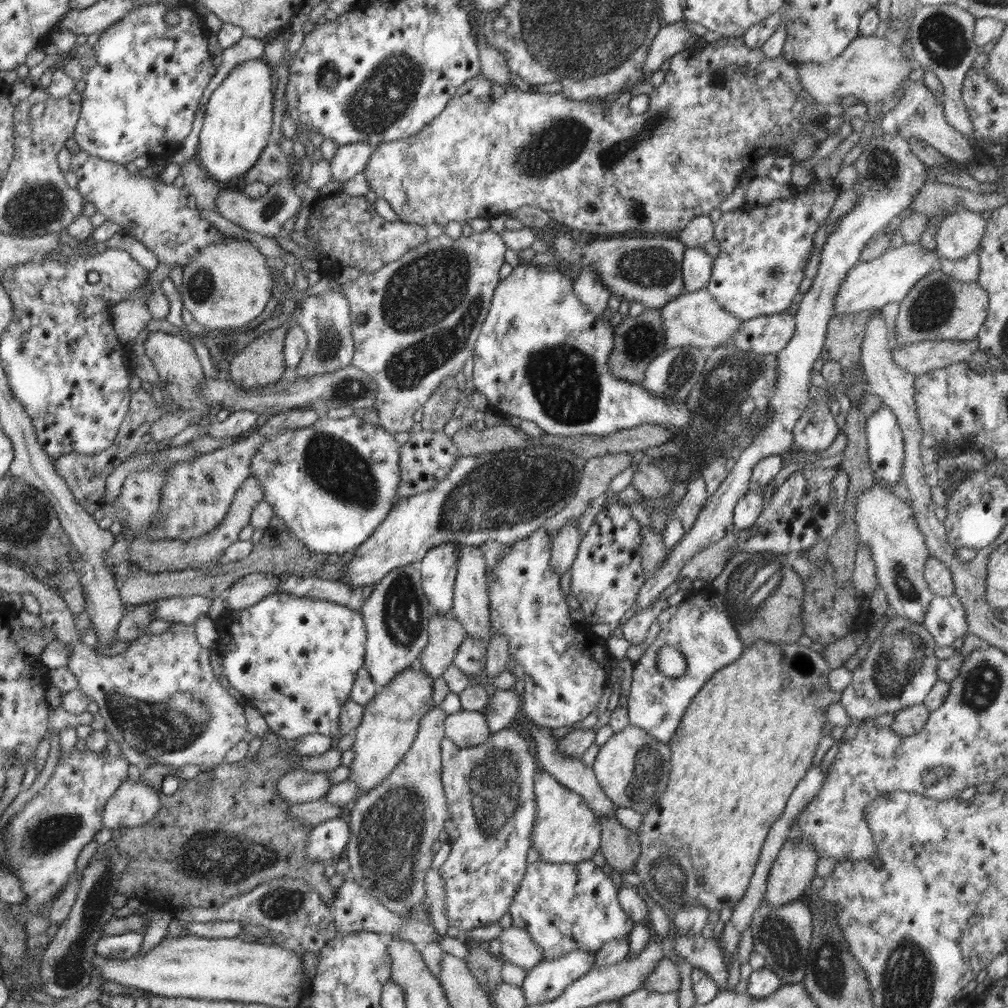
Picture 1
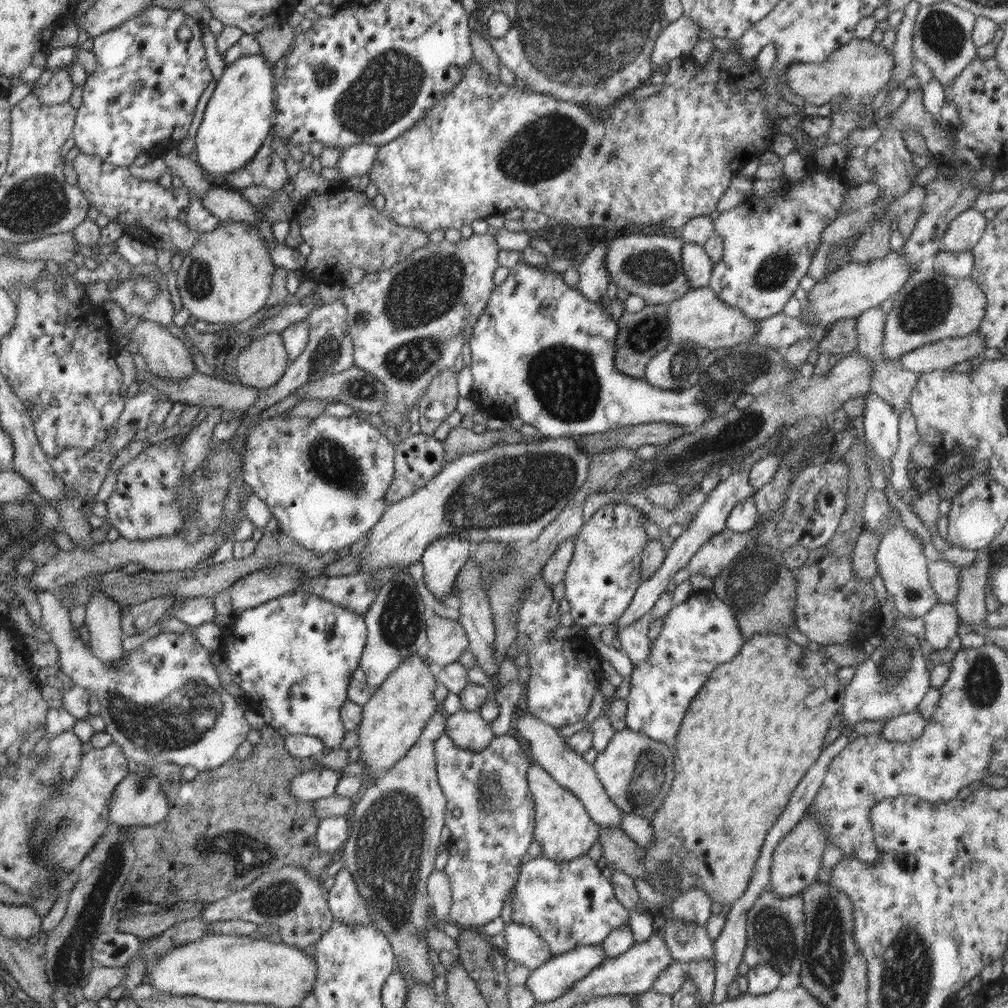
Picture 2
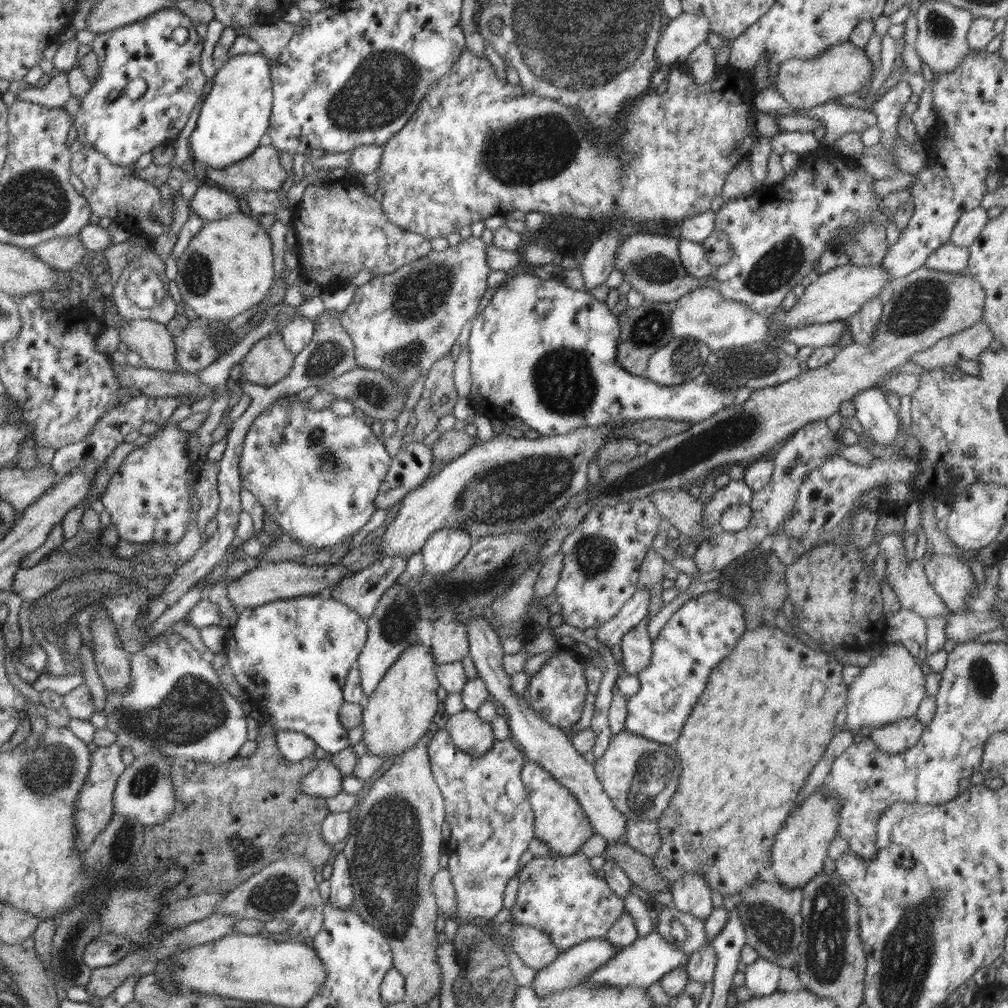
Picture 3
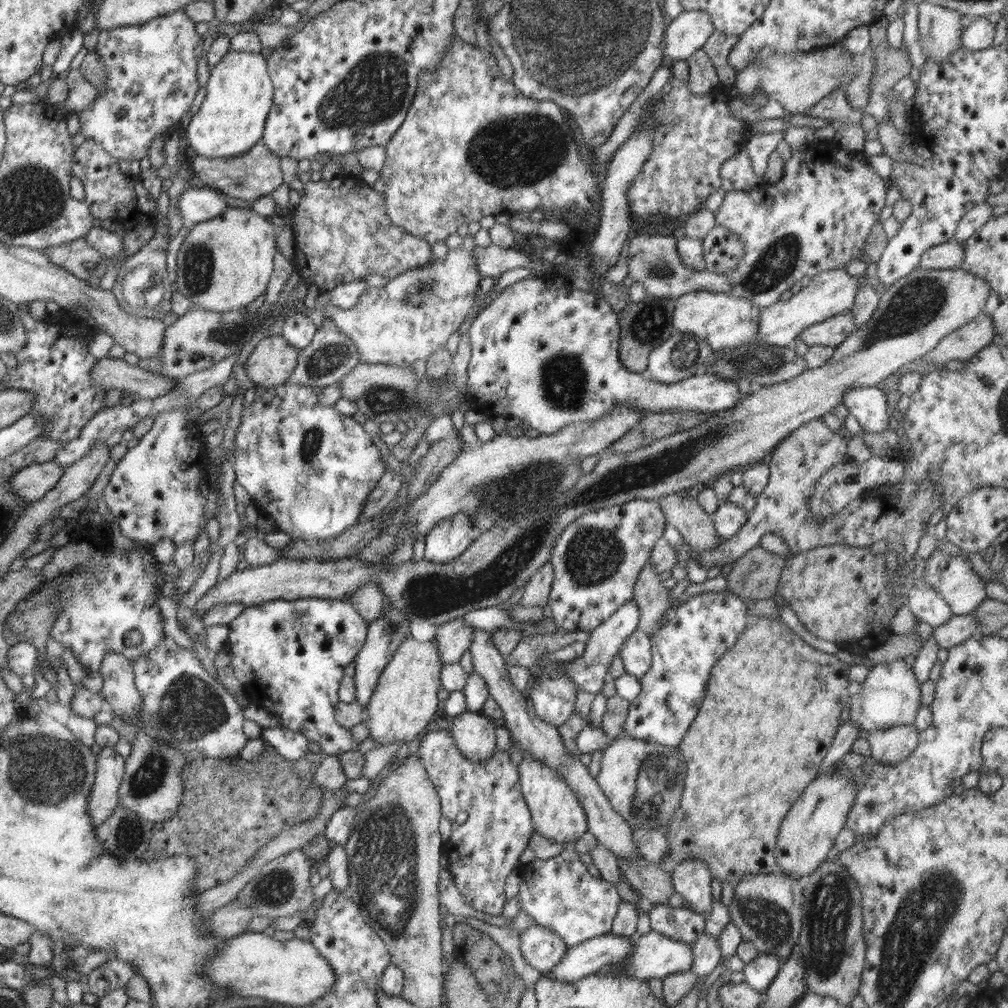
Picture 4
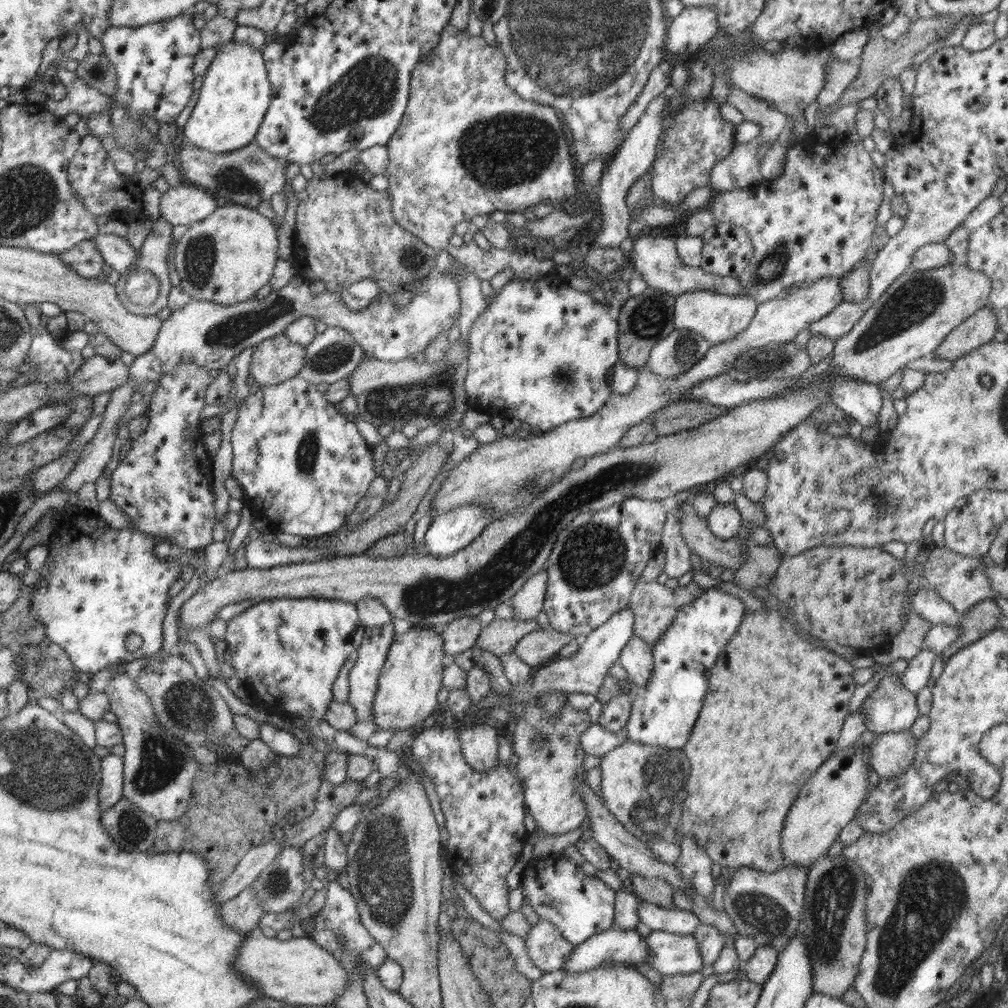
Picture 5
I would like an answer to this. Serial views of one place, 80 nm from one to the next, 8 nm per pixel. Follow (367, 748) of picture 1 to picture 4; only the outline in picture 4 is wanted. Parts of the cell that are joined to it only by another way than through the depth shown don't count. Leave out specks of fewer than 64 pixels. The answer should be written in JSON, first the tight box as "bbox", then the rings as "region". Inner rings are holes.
{"bbox":[368,637,441,748],"region":[[[406,637],[396,649],[388,666],[382,671],[374,695],[368,701],[368,729],[370,740],[379,746],[399,744],[403,748],[422,734],[438,710],[441,661],[437,644],[432,641],[420,642],[414,637]]]}

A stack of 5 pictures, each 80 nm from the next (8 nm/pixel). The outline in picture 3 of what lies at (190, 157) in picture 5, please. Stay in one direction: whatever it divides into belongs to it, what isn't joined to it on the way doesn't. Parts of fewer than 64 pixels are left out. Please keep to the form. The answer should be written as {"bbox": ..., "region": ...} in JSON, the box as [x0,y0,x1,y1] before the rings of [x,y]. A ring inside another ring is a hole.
{"bbox":[201,133,287,197],"region":[[[267,133],[262,137],[258,148],[250,156],[243,158],[242,161],[235,162],[234,165],[225,166],[223,169],[217,169],[204,166],[201,169],[203,178],[212,180],[217,187],[228,193],[242,197],[252,191],[270,190],[280,192],[284,181],[287,179],[284,167],[278,161],[278,152],[272,146],[272,141]]]}

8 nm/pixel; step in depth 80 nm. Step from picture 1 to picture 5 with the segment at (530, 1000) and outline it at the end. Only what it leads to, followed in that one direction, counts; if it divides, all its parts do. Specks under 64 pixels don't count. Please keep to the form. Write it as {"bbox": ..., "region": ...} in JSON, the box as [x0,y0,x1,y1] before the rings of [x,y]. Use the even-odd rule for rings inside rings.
{"bbox":[562,926,647,973],"region":[[[612,926],[576,946],[562,969],[569,973],[579,973],[602,966],[610,967],[615,963],[635,966],[647,962],[647,956],[645,938],[636,929],[622,930]]]}

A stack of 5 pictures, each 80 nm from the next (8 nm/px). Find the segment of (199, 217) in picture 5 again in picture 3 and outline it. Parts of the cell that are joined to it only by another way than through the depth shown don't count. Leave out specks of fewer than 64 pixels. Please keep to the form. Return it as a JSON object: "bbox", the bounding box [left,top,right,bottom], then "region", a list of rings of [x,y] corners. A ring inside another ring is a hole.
{"bbox":[190,185,242,221],"region":[[[200,185],[190,202],[190,209],[198,213],[200,219],[216,221],[242,213],[236,197],[218,187]]]}

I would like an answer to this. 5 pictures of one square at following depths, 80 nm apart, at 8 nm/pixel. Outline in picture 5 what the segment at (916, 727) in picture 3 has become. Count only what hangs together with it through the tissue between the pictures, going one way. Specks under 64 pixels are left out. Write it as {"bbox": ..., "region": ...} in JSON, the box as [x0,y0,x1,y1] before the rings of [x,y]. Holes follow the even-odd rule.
{"bbox":[868,730,917,778],"region":[[[911,730],[880,735],[876,734],[874,742],[868,746],[868,750],[871,752],[869,764],[871,768],[874,768],[879,778],[900,776],[914,760],[916,746],[917,740],[916,737],[912,735]]]}

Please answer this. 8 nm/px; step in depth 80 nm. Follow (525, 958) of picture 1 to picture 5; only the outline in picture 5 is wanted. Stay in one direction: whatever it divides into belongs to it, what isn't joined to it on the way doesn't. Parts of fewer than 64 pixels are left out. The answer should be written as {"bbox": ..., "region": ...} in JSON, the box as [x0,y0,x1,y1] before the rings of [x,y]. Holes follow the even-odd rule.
{"bbox":[525,918,575,973],"region":[[[540,918],[531,927],[525,944],[532,962],[545,973],[562,969],[575,948],[551,922]]]}

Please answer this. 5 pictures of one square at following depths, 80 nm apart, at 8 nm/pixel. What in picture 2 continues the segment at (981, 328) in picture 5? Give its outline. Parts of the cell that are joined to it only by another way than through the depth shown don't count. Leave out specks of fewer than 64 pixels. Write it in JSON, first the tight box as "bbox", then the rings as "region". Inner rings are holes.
{"bbox":[900,330,985,373],"region":[[[979,330],[956,338],[944,338],[925,344],[916,350],[903,354],[900,362],[909,371],[927,373],[944,370],[964,360],[971,360],[985,351],[985,341]]]}

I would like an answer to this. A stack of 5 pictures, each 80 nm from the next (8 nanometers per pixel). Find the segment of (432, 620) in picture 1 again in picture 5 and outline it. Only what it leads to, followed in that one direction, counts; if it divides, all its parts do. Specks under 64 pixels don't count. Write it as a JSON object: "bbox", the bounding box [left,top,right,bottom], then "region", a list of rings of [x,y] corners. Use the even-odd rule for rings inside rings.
{"bbox":[441,617,483,660],"region":[[[462,617],[449,622],[441,631],[443,651],[449,660],[465,650],[473,650],[483,629],[476,617]]]}

